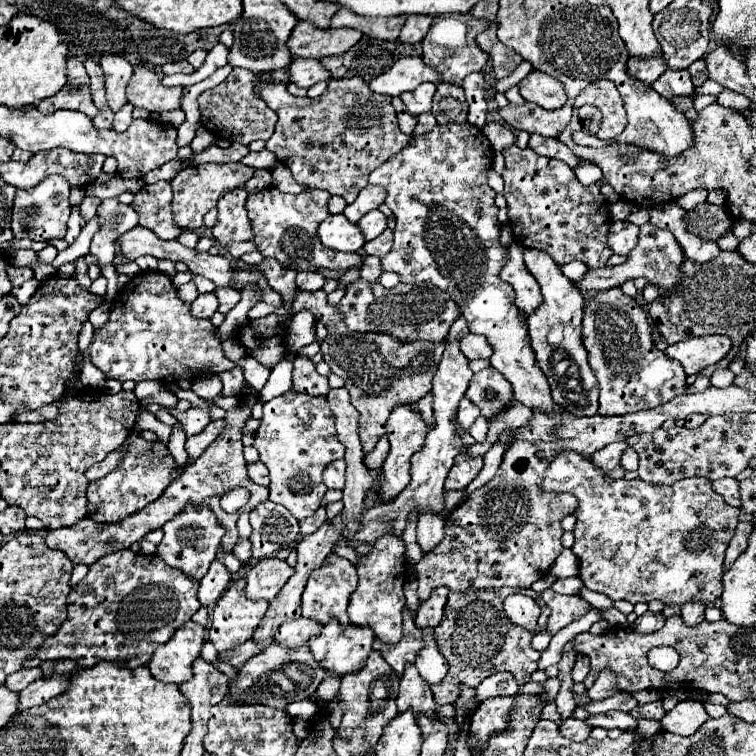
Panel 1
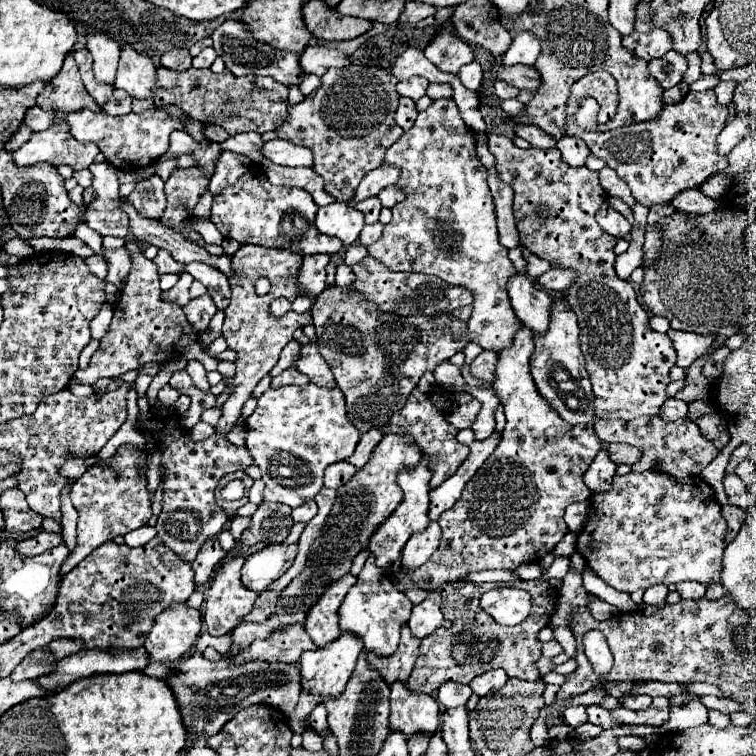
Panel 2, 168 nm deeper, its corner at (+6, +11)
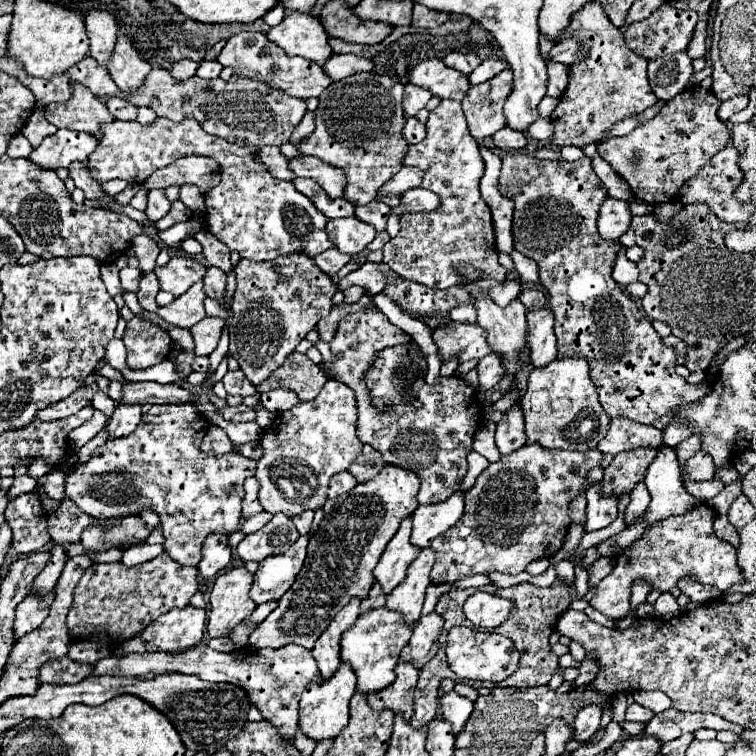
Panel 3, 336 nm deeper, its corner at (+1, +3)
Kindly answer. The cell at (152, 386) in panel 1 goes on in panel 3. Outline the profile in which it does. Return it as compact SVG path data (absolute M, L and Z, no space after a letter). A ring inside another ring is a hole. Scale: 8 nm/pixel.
M190 402L190 404L164 404L164 406L152 406L148 410L148 414L142 414L142 420L138 424L138 428L130 434L130 436L124 436L122 440L108 440L106 444L102 444L100 448L96 448L90 456L88 462L84 464L76 464L72 470L70 470L70 480L66 480L66 498L74 500L74 504L78 504L78 508L82 512L86 512L88 516L92 518L114 518L114 516L130 516L132 514L132 502L134 504L150 504L150 508L160 516L160 522L162 522L162 532L164 532L164 550L178 562L178 564L184 564L184 566L198 566L200 562L200 548L202 548L202 542L208 534L212 532L234 532L240 528L240 504L242 504L242 498L244 498L244 480L254 476L256 472L256 462L254 460L248 460L244 458L242 454L238 452L232 452L232 454L222 454L222 456L212 456L212 454L204 454L200 450L200 444L202 444L202 438L208 430L210 422L204 414L200 414L196 410L196 406Z

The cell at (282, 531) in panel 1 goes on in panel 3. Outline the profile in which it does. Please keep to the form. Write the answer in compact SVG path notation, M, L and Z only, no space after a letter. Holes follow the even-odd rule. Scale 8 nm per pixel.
M274 514L274 518L264 528L248 534L236 546L236 552L244 562L262 562L268 556L284 554L298 540L298 536L300 534L288 516Z

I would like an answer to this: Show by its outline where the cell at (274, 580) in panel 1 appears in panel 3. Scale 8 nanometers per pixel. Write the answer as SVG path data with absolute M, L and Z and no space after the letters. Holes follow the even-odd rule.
M300 536L288 552L280 556L270 556L258 564L258 572L254 574L254 584L250 590L250 598L256 604L280 600L284 596L304 564L306 546L308 536Z

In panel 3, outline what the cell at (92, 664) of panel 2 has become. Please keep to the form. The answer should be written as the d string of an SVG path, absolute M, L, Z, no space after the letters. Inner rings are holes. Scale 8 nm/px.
M198 644L190 650L168 654L168 652L154 652L154 654L128 654L122 658L108 656L94 664L94 676L110 674L110 676L142 676L146 672L152 674L166 674L166 672L180 672L198 676L206 682L228 682L238 688L242 688L248 694L248 700L252 706L256 706L272 726L278 728L278 734L294 744L294 736L298 730L298 702L300 694L304 692L306 684L310 682L322 682L320 672L316 666L316 660L312 658L312 652L302 646L282 646L278 650L272 648L252 648L246 646L242 650L234 650L230 654L216 652L206 644Z

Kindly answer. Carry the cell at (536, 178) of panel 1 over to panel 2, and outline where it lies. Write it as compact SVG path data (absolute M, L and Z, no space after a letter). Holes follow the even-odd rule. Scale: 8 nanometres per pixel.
M489 134L487 140L489 152L495 158L495 168L499 178L509 184L515 192L513 198L513 212L515 224L519 230L521 244L537 254L553 262L551 266L573 268L577 272L577 282L565 290L565 300L571 304L571 310L577 314L579 328L581 328L581 352L587 360L589 380L593 384L595 394L595 416L597 418L641 418L641 416L655 416L665 402L665 388L671 382L669 368L675 364L675 352L667 338L667 334L657 334L649 328L649 316L643 306L637 302L637 294L633 286L625 280L619 280L615 274L615 252L613 246L617 238L603 232L597 224L597 212L605 202L605 190L599 184L597 172L589 168L573 168L561 160L561 152L553 150L539 150L539 148L517 148L507 136L503 134Z

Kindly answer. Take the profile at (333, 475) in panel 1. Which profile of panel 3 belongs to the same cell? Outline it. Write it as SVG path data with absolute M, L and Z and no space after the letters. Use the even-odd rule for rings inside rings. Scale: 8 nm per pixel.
M338 472L330 478L330 488L328 488L328 498L336 498L340 494L350 492L358 482L350 472Z

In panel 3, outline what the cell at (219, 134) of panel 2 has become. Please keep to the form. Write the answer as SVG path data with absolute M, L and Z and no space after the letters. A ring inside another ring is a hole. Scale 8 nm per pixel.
M156 118L148 126L142 126L136 120L114 120L102 126L102 134L98 148L90 154L88 162L90 174L98 184L114 178L122 178L128 184L142 184L154 170L172 164L172 160L192 154L214 158L220 166L222 178L216 188L206 192L206 226L220 242L242 258L264 262L290 252L304 252L312 258L334 248L326 236L326 216L322 216L322 212L318 212L292 182L278 180L266 170L266 166L256 158L259 147L230 144L224 138L204 132L192 118L182 122Z

